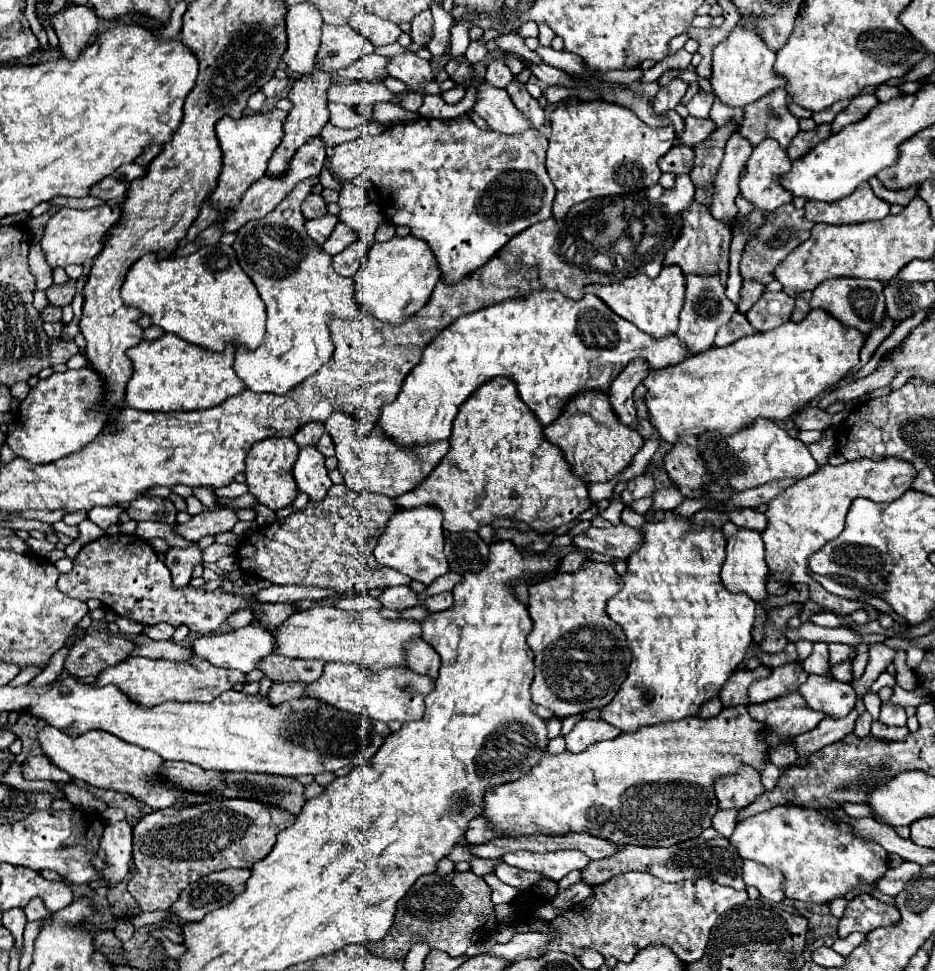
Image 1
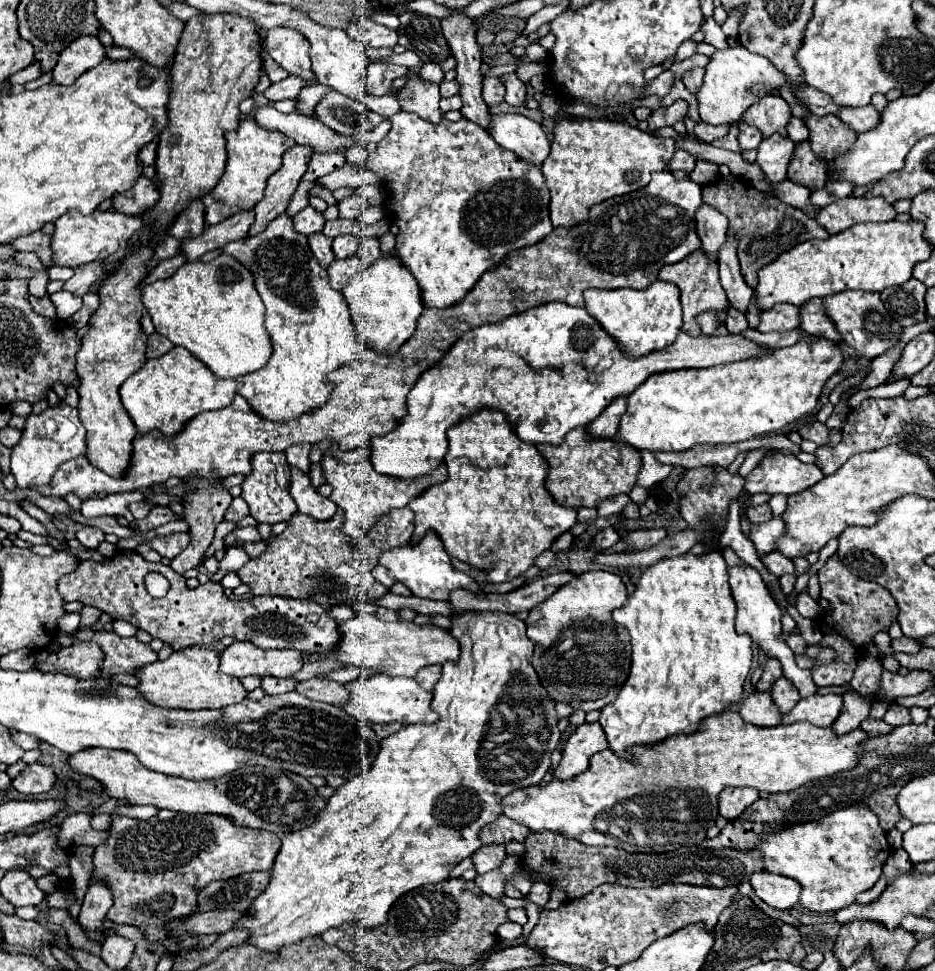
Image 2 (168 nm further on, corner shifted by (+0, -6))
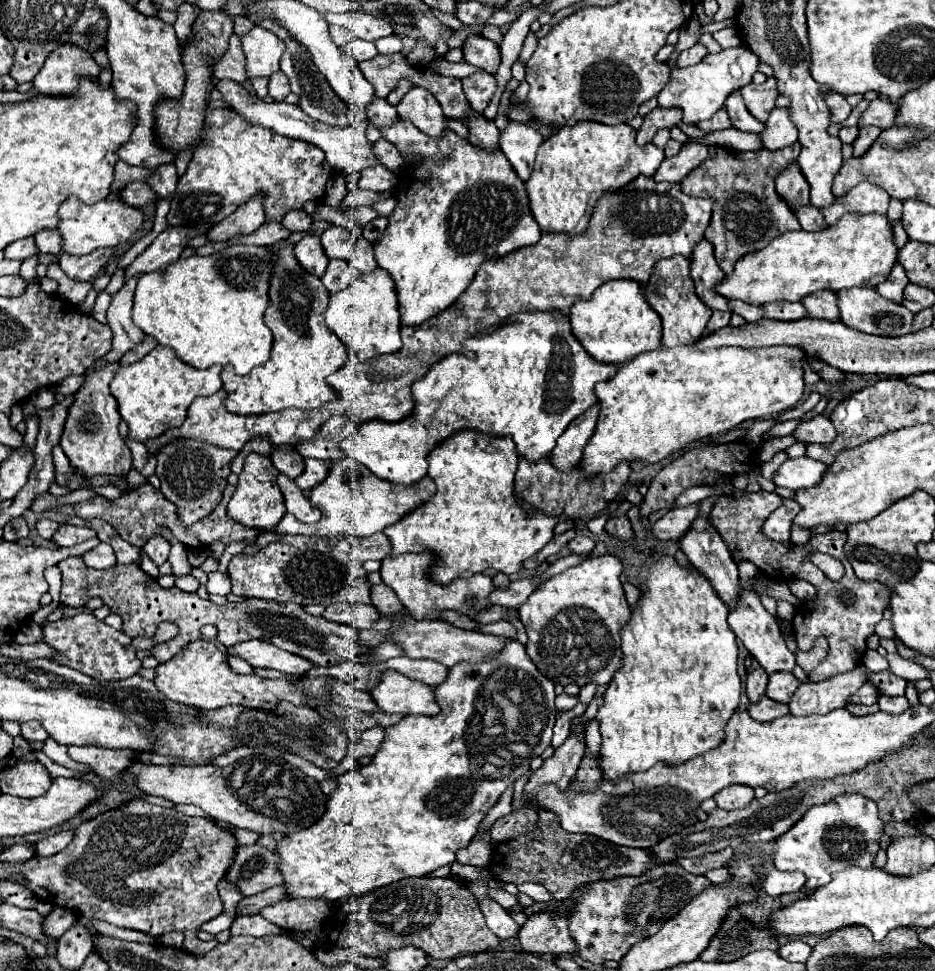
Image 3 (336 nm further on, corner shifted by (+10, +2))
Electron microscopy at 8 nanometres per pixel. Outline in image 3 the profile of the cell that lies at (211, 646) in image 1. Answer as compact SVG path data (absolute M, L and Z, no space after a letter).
M247 640L235 646L227 648L227 656L239 656L245 662L249 662L253 668L273 668L285 674L299 676L313 668L313 662L293 656L291 652L285 652L271 642L261 642L261 640Z

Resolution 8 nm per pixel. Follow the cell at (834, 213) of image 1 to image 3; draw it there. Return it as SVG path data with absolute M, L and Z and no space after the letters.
M863 182L855 186L851 192L847 192L841 198L835 198L835 202L829 208L823 208L821 214L825 216L827 224L835 224L843 214L869 214L869 212L879 212L885 214L889 204L889 194L873 186L871 182Z

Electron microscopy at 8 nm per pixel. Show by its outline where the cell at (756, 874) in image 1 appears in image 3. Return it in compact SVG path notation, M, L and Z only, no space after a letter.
M777 868L769 870L765 880L761 882L761 890L769 896L781 896L801 890L805 884L805 876L801 872L781 872Z

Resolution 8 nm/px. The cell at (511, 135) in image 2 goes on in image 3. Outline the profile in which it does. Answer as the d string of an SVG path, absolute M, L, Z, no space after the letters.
M509 120L507 128L501 132L499 148L511 162L513 170L521 180L527 180L533 170L537 148L541 146L543 136L529 124Z

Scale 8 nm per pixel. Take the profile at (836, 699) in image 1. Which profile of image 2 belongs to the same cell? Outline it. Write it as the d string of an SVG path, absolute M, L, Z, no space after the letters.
M747 566L747 568L729 568L729 584L731 584L735 604L737 604L737 632L747 634L769 658L779 660L781 668L783 668L783 676L789 678L797 686L799 694L803 698L813 696L817 686L811 680L811 672L803 670L795 664L795 654L785 644L785 640L781 640L781 610L775 604L775 600L771 598L769 590L765 588L759 572L751 566Z

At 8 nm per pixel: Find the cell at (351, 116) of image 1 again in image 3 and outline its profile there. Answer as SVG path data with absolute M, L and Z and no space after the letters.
M255 26L243 40L249 76L271 76L279 70L279 60L285 52L285 42L267 28Z

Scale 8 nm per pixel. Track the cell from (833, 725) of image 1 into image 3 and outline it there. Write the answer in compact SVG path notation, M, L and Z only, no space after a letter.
M865 682L853 696L849 696L847 704L851 702L851 704L867 704L867 706L871 706L871 704L877 702L877 698L879 698L879 694L877 694L875 686L869 684L869 682Z

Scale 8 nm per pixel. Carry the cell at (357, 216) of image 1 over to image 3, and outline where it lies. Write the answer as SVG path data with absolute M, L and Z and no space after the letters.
M359 238L355 244L355 256L353 256L351 264L357 268L357 272L369 272L369 270L377 268L377 262L373 256L373 244L367 242L365 238Z

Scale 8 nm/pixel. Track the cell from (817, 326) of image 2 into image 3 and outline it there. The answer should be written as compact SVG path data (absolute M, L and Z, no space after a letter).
M815 292L813 296L807 296L805 300L801 300L801 304L807 308L809 318L839 320L839 308L837 308L837 294L835 292Z

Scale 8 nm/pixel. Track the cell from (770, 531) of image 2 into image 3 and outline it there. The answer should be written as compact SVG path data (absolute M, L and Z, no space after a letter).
M785 498L783 504L765 520L761 532L775 542L787 544L789 542L789 532L791 532L791 522L799 514L799 508L801 506L797 506L795 500Z

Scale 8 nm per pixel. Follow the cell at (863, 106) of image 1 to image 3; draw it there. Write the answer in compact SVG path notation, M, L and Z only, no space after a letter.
M877 98L859 116L859 128L865 128L865 126L877 126L881 130L891 128L893 126L893 118L895 118L895 110L897 110L895 104Z

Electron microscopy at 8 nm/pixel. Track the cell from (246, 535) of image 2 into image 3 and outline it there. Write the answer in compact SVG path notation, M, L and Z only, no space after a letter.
M343 458L339 462L331 462L329 476L317 484L311 490L309 500L313 506L317 506L323 514L323 518L317 524L298 523L298 520L290 513L286 513L272 532L285 535L305 536L371 536L375 532L381 532L389 524L403 518L407 512L417 508L421 502L425 502L435 492L435 482L425 476L419 482L407 486L407 484L393 484L387 480L381 480L373 476L365 466L361 466L355 460Z

